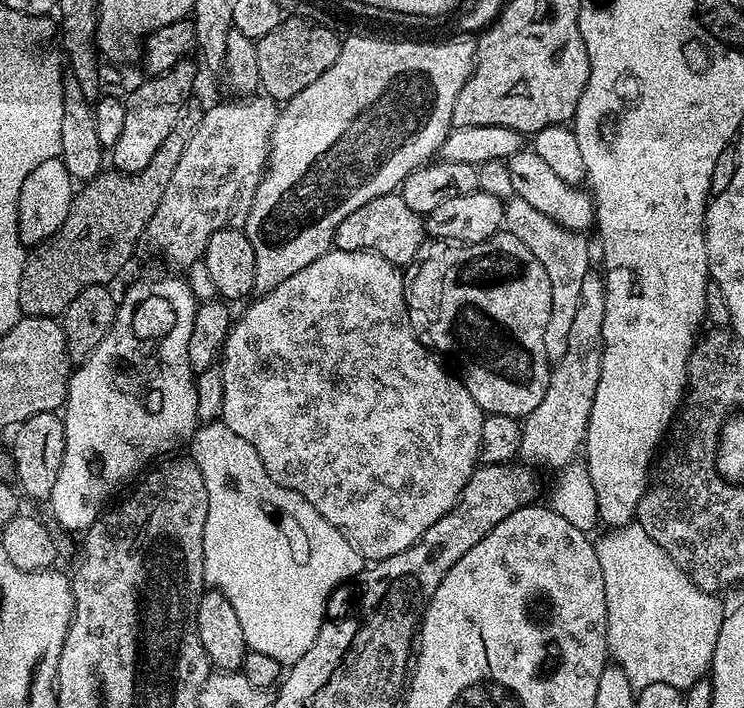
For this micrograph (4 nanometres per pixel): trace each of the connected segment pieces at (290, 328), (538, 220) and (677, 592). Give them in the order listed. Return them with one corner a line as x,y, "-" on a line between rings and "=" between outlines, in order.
333,247
322,254
322,258
314,258
310,266
298,270
298,274
286,278
282,286
274,286
274,290
257,295
251,301
253,304
241,316
235,317
228,329
228,337
224,339
222,363
219,365
224,383
222,423
258,450
258,458
262,458
266,474
270,474
278,486
302,494
302,498
306,498
306,502
310,502
326,522
350,537
352,545
368,562
402,554
402,550
414,546
414,542
418,542
418,538
422,538
422,534
426,534
442,514
455,506
470,474
478,466
482,422
486,415
478,402
470,398
470,390
466,390
463,380
453,373
452,377
444,372
443,366
435,360
437,357
416,337
408,313
406,276
400,272
403,271
397,265
373,252
347,252
=
517,195
505,203
503,231
514,234
514,238
518,238
518,242
542,262
542,270
546,270
546,278
550,278
550,322
546,322
546,334
542,334
542,338
546,342
549,361
558,362
566,354
570,325
574,323
574,314
582,298
582,278
586,278
590,270
588,244
581,233
563,228
554,222
554,218
548,218
542,210
536,210
=
638,522
625,524
608,535
612,536
597,539
595,546
598,566
602,566
602,582
606,586
608,650
615,667
624,671
637,690
654,686
654,682
666,682
666,686
681,690
693,688
709,675
712,667
714,646
718,646
718,634
726,615
726,608
720,605
721,597
694,586
674,558
670,558

